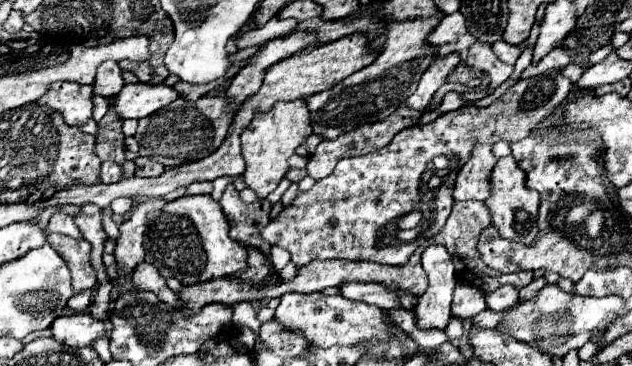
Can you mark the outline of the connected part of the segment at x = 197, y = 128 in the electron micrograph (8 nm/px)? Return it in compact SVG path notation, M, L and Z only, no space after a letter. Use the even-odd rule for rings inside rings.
M202 96L194 102L178 98L166 108L142 118L138 124L138 132L134 136L136 142L140 144L138 156L146 156L154 162L160 162L166 168L206 158L208 154L218 150L218 146L224 142L228 134L228 128L234 120L234 114L228 112L230 104L232 104L230 98L220 98L220 96L214 98Z

